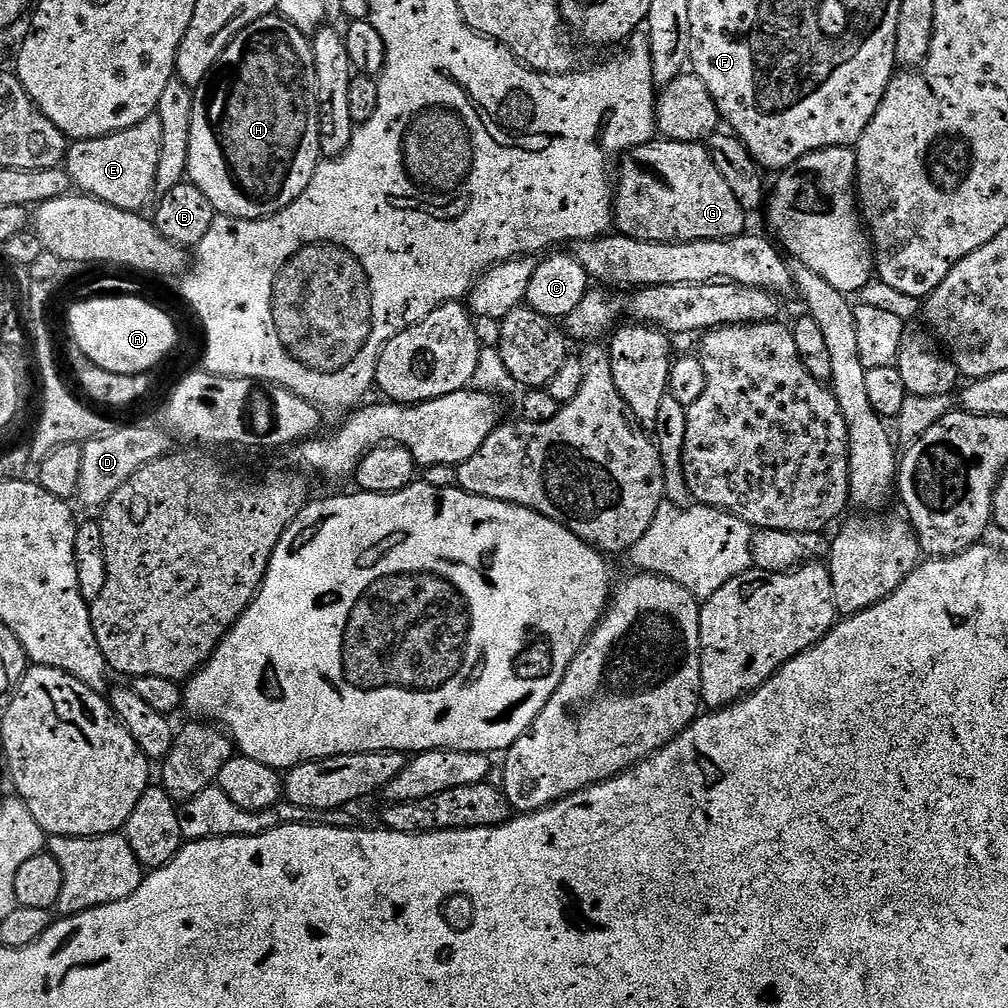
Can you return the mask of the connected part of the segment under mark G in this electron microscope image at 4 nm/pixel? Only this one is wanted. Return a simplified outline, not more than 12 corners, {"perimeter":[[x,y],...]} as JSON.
{"perimeter":[[652,138],[614,180],[623,235],[745,235],[703,143]]}

